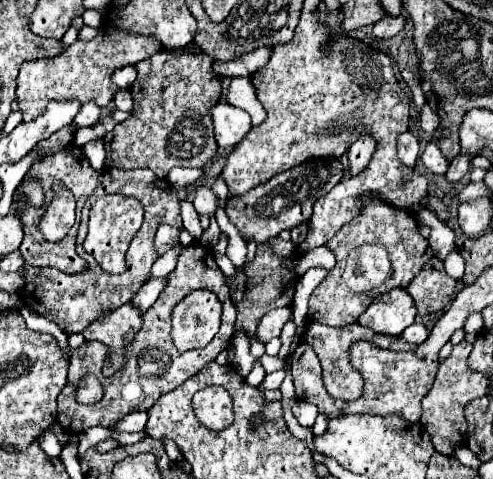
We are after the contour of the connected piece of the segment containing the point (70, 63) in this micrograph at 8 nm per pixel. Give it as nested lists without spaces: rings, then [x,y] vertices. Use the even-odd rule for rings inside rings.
[[[103,25],[103,27],[99,27],[99,33],[91,41],[77,39],[71,47],[67,47],[63,51],[63,55],[57,55],[55,59],[35,59],[35,61],[23,63],[23,67],[19,71],[19,79],[17,79],[17,103],[19,103],[19,109],[23,113],[23,121],[33,121],[35,117],[39,117],[45,111],[45,105],[49,103],[49,99],[53,99],[53,101],[77,99],[79,103],[93,101],[99,107],[107,107],[115,95],[113,93],[115,83],[111,81],[113,71],[119,67],[135,65],[143,59],[149,59],[157,51],[161,51],[161,43],[155,37],[145,37],[145,35],[137,35],[137,33],[123,33],[123,31],[115,29],[113,25]]]

